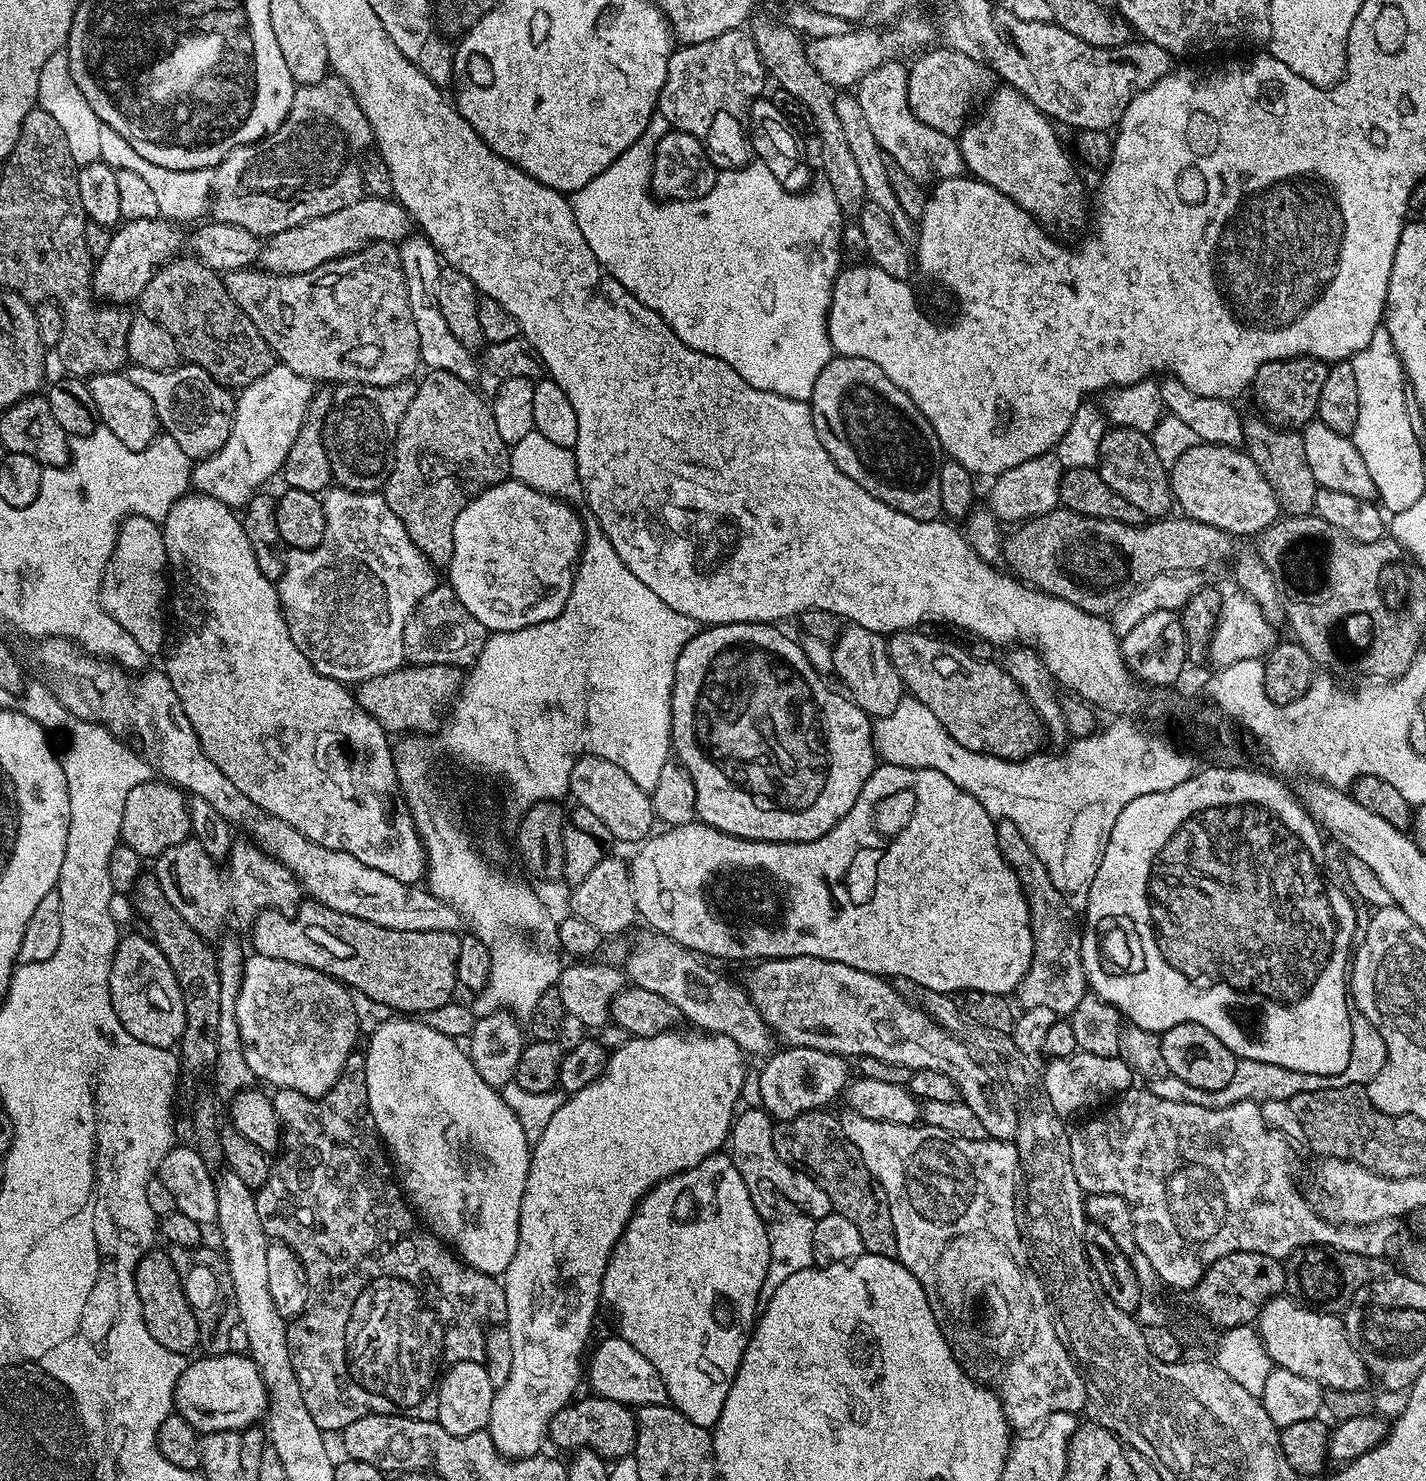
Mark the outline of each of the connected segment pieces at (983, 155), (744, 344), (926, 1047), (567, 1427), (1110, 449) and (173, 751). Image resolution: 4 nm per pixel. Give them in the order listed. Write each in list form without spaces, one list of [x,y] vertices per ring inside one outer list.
[[[1001,85],[995,93],[995,90],[989,95],[988,108],[986,114],[988,120],[982,122],[976,120],[974,122],[969,121],[961,133],[959,133],[957,144],[960,148],[960,153],[963,156],[963,162],[965,169],[977,180],[984,181],[990,186],[994,186],[1000,193],[1006,194],[1007,197],[1011,198],[1016,205],[1022,206],[1024,210],[1030,213],[1039,223],[1041,227],[1050,228],[1050,226],[1056,226],[1057,230],[1064,234],[1080,233],[1082,230],[1090,226],[1090,206],[1086,204],[1086,190],[1084,184],[1076,172],[1076,168],[1072,162],[1073,157],[1067,154],[1056,130],[1054,127],[1055,123],[1044,113],[1037,110],[1035,106],[1028,99],[1025,98],[1016,88],[1011,88],[1008,85]]]
[[[644,140],[634,142],[619,156],[598,178],[586,182],[582,190],[571,193],[570,199],[574,218],[578,222],[578,230],[582,230],[582,238],[586,238],[586,246],[598,258],[600,265],[608,271],[623,288],[638,302],[642,302],[650,310],[654,310],[696,352],[710,354],[722,362],[729,364],[737,374],[750,386],[758,390],[773,392],[786,398],[811,401],[814,382],[818,380],[818,374],[832,361],[834,349],[833,337],[830,335],[830,317],[828,307],[832,301],[832,287],[836,281],[836,275],[840,273],[842,261],[840,261],[840,235],[844,232],[845,213],[841,212],[834,194],[829,190],[827,183],[809,187],[803,192],[783,191],[776,183],[774,174],[762,163],[749,162],[743,168],[726,168],[717,175],[716,185],[702,198],[693,200],[663,200],[654,198],[652,187],[651,163],[644,164]]]
[[[813,956],[762,960],[753,963],[749,968],[752,969],[745,974],[742,987],[758,1014],[762,1014],[768,1027],[785,1045],[833,1052],[836,1056],[845,1058],[869,1056],[912,1071],[937,1070],[958,1086],[960,1099],[981,1120],[989,1139],[1011,1141],[1015,1137],[1018,1126],[1017,1110],[1011,1095],[997,1084],[991,1072],[979,1062],[963,1039],[948,1032],[924,1009],[910,1002],[908,997],[902,995],[899,987],[892,985],[891,988],[888,985],[891,983],[885,977],[854,970],[854,966],[846,966],[842,962],[830,962],[826,958]]]
[[[588,1394],[585,1400],[573,1399],[552,1415],[548,1423],[548,1436],[560,1448],[571,1450],[588,1449],[604,1457],[605,1461],[615,1462],[623,1456],[635,1453],[636,1414],[627,1404],[619,1404],[605,1396]]]
[[[1109,427],[1101,440],[1098,471],[1102,482],[1106,482],[1110,490],[1118,490],[1118,494],[1122,494],[1126,502],[1138,506],[1138,510],[1142,510],[1145,517],[1164,518],[1174,508],[1169,469],[1162,462],[1162,458],[1158,458],[1158,450],[1154,450],[1154,442],[1147,432]]]
[[[50,636],[39,641],[36,648],[36,668],[40,671],[39,679],[51,690],[54,699],[63,705],[67,712],[77,716],[80,720],[89,720],[95,724],[102,724],[105,728],[117,734],[128,734],[133,732],[140,739],[138,743],[139,751],[145,760],[152,765],[152,771],[157,777],[163,778],[169,784],[175,784],[177,788],[185,793],[200,798],[206,798],[222,818],[226,818],[229,824],[245,828],[253,836],[255,843],[263,848],[269,856],[275,860],[280,860],[300,881],[303,891],[308,892],[313,901],[324,904],[330,910],[338,910],[342,914],[350,914],[354,918],[362,918],[366,922],[374,922],[374,926],[386,926],[386,930],[442,930],[443,932],[461,931],[462,917],[454,906],[442,902],[427,887],[420,884],[407,884],[398,882],[398,878],[390,878],[390,874],[382,874],[382,870],[374,870],[366,866],[366,862],[358,862],[354,854],[345,852],[335,852],[326,846],[318,846],[310,842],[294,826],[282,822],[277,816],[271,816],[264,812],[214,762],[206,756],[206,750],[202,748],[198,740],[198,734],[194,732],[194,726],[190,726],[190,718],[182,708],[182,702],[170,682],[167,672],[157,670],[148,672],[144,670],[139,673],[140,680],[135,680],[133,673],[129,669],[121,668],[118,664],[113,664],[110,660],[97,658],[88,655],[78,644],[71,640],[64,639],[63,636]]]

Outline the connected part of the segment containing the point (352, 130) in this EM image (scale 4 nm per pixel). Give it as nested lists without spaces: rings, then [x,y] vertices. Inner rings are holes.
[[[330,74],[326,78],[322,78],[322,82],[299,85],[292,94],[290,114],[286,114],[284,121],[276,125],[275,132],[268,133],[263,140],[257,140],[250,144],[244,144],[241,148],[235,148],[221,164],[215,165],[212,177],[212,199],[210,201],[211,215],[219,223],[242,226],[242,230],[250,230],[250,234],[267,238],[278,234],[282,230],[290,230],[290,226],[298,226],[310,218],[334,214],[334,210],[342,210],[346,206],[358,202],[365,195],[364,168],[360,165],[360,152],[366,151],[368,147],[371,149],[373,144],[370,122],[366,118],[366,114],[362,114],[362,106],[358,106],[350,86],[346,86],[346,82],[341,80],[339,76]]]

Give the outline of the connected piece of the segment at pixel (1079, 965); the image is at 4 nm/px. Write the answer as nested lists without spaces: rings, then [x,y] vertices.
[[[999,821],[996,826],[996,837],[998,850],[1005,862],[1014,870],[1030,910],[1034,950],[1030,970],[1022,978],[1018,989],[1021,1005],[1024,1008],[1047,1006],[1049,1010],[1056,1012],[1057,1017],[1067,1017],[1089,991],[1080,949],[1082,924],[1078,919],[1077,909],[1070,907],[1064,895],[1058,890],[1058,886],[1050,882],[1050,874],[1046,874],[1046,866],[1042,866],[1038,854],[1034,854],[1030,842],[1022,838],[1022,830],[1018,830],[1014,822]]]

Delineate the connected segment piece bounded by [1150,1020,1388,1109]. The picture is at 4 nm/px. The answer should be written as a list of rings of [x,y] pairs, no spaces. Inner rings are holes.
[[[1364,1020],[1352,1025],[1352,1049],[1350,1050],[1350,1062],[1346,1062],[1346,1070],[1342,1074],[1333,1076],[1319,1076],[1318,1074],[1302,1074],[1298,1070],[1286,1070],[1282,1066],[1274,1066],[1270,1062],[1254,1062],[1253,1060],[1240,1060],[1234,1070],[1230,1082],[1222,1090],[1201,1090],[1196,1086],[1190,1086],[1177,1076],[1160,1076],[1150,1082],[1150,1090],[1158,1094],[1158,1098],[1166,1098],[1170,1102],[1182,1102],[1186,1105],[1205,1106],[1207,1109],[1225,1108],[1238,1102],[1254,1101],[1263,1103],[1278,1100],[1287,1101],[1294,1098],[1294,1094],[1306,1094],[1310,1090],[1322,1090],[1334,1086],[1350,1086],[1358,1084],[1367,1086],[1386,1066],[1388,1055],[1386,1054],[1386,1041],[1382,1034],[1378,1034],[1378,1026],[1374,1022]]]

